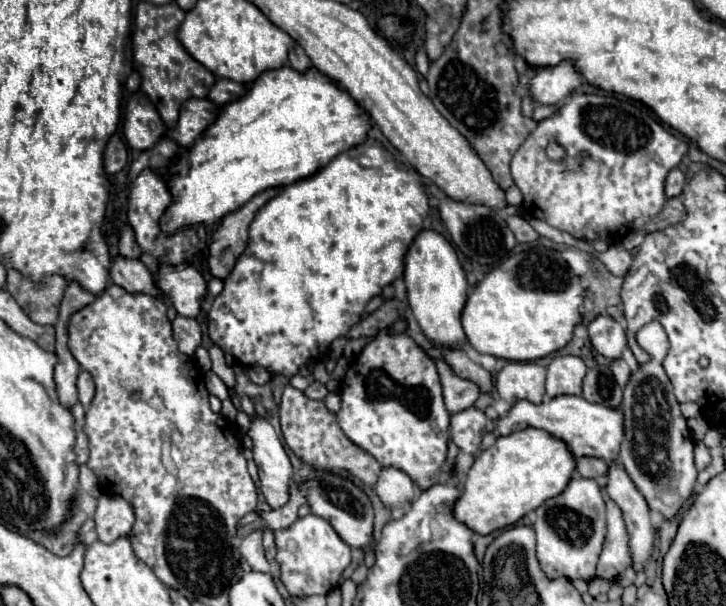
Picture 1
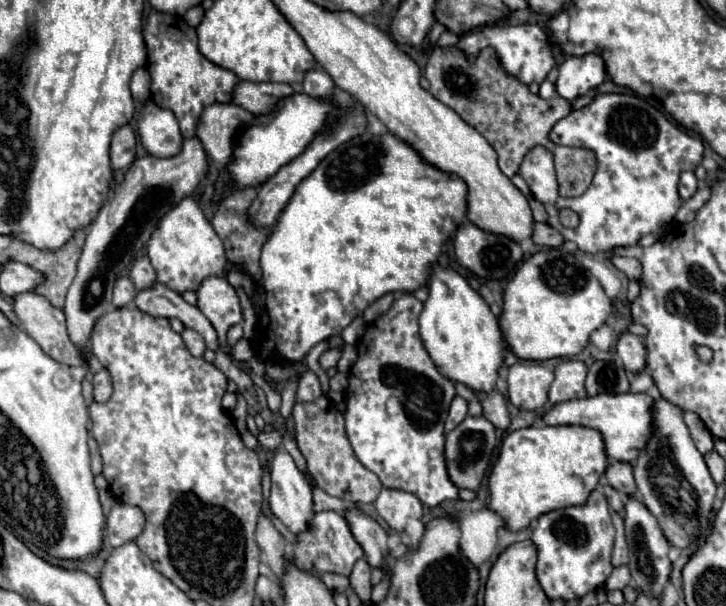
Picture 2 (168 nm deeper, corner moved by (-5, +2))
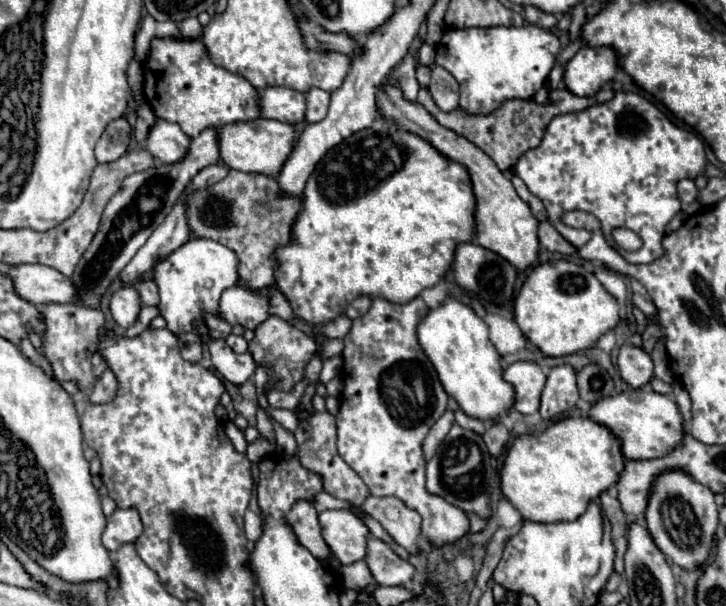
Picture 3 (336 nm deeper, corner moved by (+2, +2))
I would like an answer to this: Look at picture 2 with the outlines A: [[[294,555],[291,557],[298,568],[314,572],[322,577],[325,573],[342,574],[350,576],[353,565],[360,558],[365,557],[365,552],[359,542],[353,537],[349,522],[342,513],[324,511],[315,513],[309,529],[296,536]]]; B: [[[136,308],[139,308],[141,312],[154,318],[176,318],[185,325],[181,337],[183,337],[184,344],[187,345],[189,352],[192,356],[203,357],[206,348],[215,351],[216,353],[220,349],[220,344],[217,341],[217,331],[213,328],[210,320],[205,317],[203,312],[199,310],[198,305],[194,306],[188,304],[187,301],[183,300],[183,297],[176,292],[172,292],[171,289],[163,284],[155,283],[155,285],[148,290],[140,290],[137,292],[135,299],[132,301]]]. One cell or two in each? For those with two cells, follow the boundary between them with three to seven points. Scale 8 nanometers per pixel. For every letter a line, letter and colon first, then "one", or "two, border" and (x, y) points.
A: one
B: two, border (186, 327), (193, 329), (202, 338), (206, 347)

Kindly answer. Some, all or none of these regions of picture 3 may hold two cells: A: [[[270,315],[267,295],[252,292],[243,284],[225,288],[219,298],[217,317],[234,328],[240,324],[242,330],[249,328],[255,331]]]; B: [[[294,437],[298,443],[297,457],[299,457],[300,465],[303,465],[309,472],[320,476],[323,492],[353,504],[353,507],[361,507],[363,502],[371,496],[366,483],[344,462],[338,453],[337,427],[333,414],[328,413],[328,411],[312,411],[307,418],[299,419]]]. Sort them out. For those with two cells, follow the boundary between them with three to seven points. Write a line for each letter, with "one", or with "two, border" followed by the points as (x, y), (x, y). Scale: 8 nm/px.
A: one
B: one

